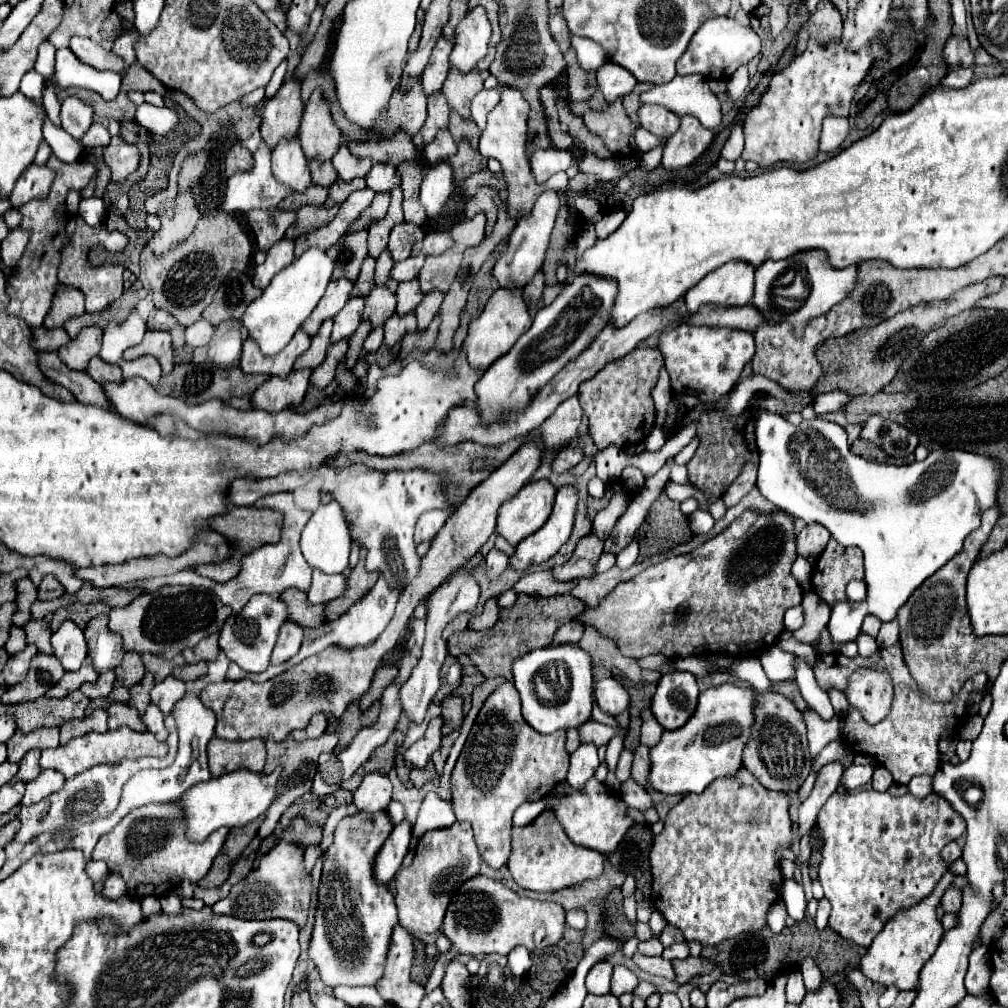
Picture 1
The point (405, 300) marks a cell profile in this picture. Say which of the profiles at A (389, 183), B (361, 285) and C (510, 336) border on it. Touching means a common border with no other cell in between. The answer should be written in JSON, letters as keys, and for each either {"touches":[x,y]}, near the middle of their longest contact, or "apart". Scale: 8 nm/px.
{"A":"apart","B":"apart","C":"apart"}

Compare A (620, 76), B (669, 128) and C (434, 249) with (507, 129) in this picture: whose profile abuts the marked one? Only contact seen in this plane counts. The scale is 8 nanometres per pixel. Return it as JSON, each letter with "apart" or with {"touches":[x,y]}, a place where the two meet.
{"A":"apart","B":"apart","C":"apart"}

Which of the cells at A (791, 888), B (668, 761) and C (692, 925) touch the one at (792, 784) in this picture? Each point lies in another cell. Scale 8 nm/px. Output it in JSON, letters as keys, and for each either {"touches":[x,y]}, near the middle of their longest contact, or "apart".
{"A":"apart","B":{"touches":[750,727]},"C":{"touches":[760,782]}}

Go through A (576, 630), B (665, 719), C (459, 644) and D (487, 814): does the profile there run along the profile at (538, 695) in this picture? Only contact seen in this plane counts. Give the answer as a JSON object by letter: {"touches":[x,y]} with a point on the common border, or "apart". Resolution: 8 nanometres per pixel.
{"A":{"touches":[563,642]},"B":"apart","C":{"touches":[522,654]},"D":{"touches":[526,720]}}

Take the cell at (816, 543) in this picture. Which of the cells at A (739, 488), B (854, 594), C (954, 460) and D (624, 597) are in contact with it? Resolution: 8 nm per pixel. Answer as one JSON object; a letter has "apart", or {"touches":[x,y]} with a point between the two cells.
{"A":"apart","B":"apart","C":{"touches":[822,526]},"D":{"touches":[795,546]}}

